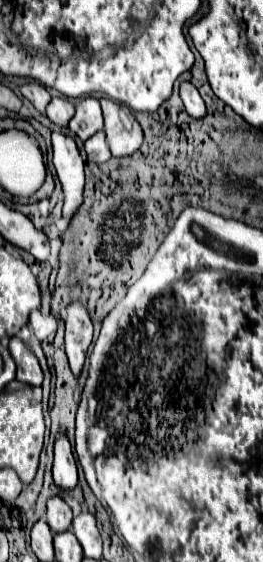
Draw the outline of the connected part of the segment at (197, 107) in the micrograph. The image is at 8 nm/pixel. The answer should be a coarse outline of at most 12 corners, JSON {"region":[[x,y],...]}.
{"region":[[181,83],[185,111],[195,119],[205,117],[199,91],[191,83]]}

